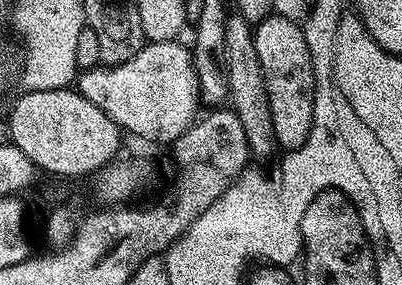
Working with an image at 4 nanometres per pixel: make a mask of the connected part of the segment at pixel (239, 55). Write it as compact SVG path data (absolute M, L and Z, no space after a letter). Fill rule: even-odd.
M230 18L224 32L226 77L228 78L229 107L244 126L244 138L248 138L251 157L270 156L279 151L276 130L272 130L272 110L268 110L268 94L264 90L264 74L260 70L260 58L256 58L254 28L241 18Z

